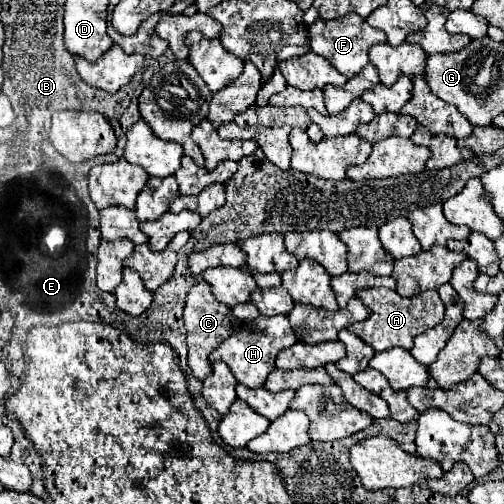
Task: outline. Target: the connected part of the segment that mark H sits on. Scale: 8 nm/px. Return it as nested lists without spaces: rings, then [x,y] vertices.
[[[278,314],[278,316],[258,316],[256,320],[248,322],[240,332],[232,334],[230,338],[226,338],[214,352],[210,352],[208,360],[210,362],[226,362],[230,372],[234,374],[234,378],[248,386],[248,388],[262,388],[268,374],[274,370],[274,360],[276,354],[282,348],[290,348],[292,344],[296,344],[296,336],[294,330],[288,322],[286,316]]]

